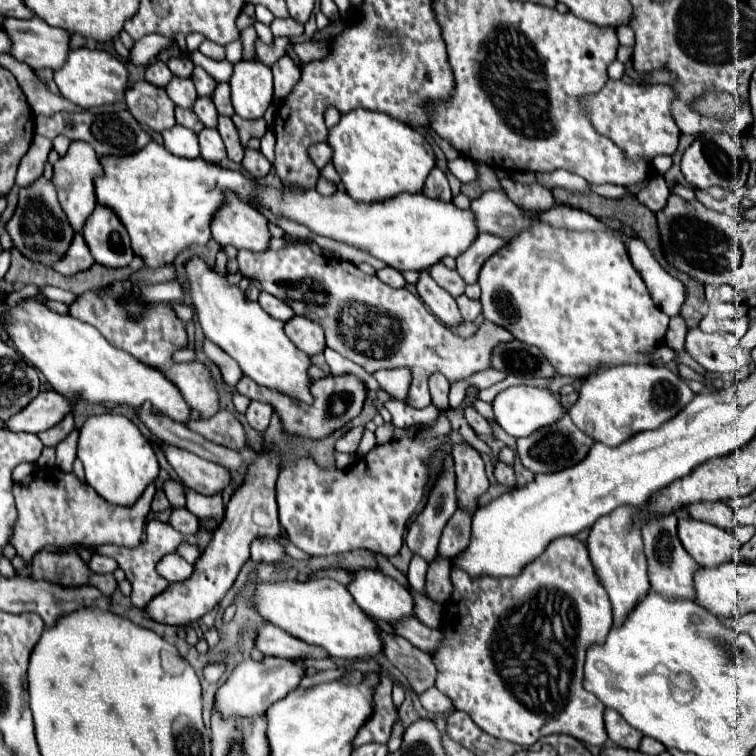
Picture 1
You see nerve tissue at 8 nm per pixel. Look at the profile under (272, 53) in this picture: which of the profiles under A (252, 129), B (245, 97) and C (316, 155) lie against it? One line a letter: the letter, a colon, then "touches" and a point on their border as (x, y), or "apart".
A: apart
B: touches (264, 62)
C: apart

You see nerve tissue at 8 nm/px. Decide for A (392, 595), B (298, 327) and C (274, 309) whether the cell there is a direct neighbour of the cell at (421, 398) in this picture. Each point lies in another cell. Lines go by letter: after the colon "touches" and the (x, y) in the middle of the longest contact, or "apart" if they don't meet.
A: apart
B: touches (317, 323)
C: touches (280, 299)

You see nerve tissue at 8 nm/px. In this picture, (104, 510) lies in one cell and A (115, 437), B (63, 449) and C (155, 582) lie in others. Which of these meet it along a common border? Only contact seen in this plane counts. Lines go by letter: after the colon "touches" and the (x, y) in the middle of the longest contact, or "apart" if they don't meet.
A: touches (115, 503)
B: touches (62, 469)
C: touches (118, 545)

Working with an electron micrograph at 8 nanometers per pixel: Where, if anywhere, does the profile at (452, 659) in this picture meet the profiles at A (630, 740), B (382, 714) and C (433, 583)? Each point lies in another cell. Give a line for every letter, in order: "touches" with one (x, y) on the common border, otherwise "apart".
A: touches (605, 726)
B: apart
C: touches (451, 585)

